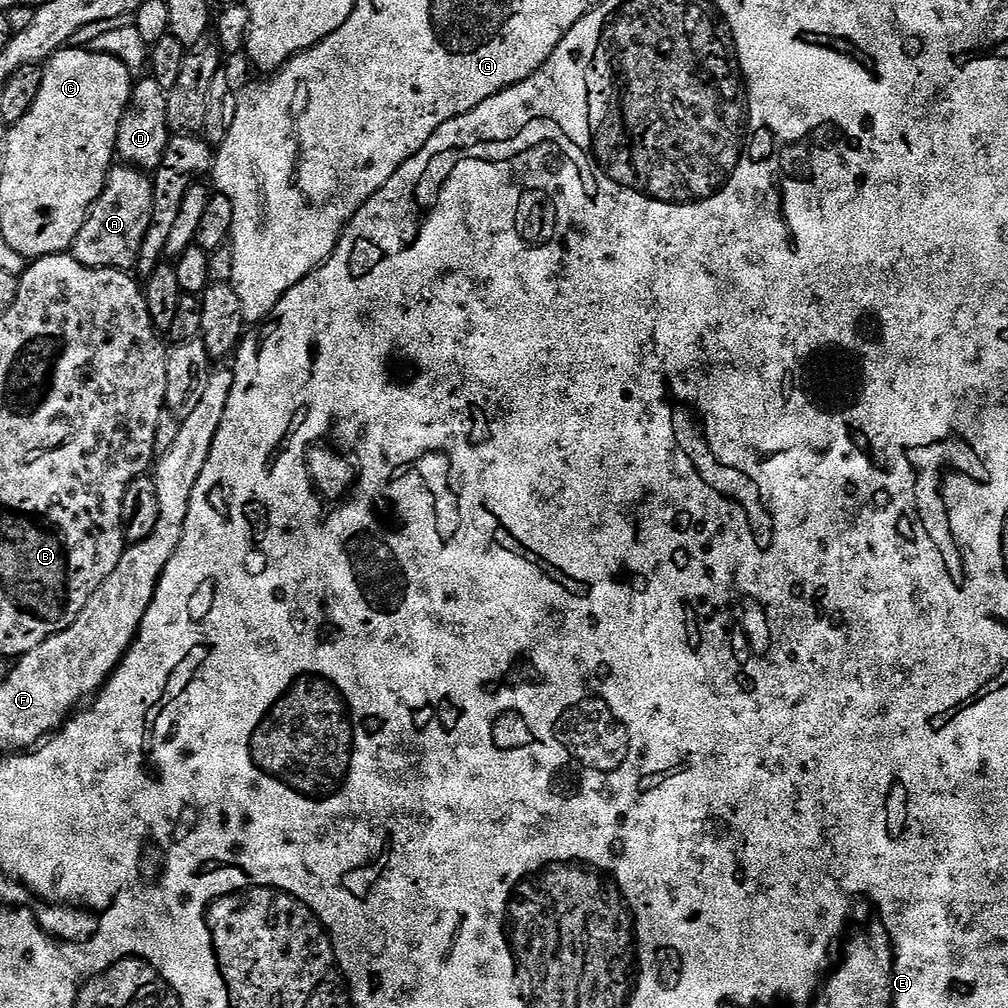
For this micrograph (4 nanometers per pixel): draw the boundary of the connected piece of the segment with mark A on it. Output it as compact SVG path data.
M113 167L108 173L102 194L92 203L82 230L73 242L70 254L86 268L128 270L140 256L142 238L150 224L152 181L139 168Z

